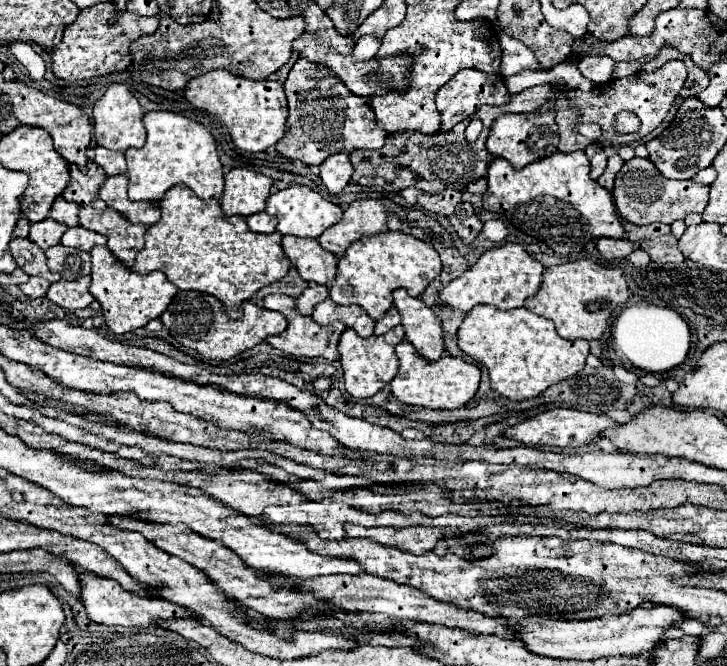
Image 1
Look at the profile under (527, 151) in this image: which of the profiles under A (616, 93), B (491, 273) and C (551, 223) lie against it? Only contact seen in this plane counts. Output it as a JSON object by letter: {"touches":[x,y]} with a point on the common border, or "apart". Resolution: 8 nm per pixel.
{"A":{"touches":[556,125]},"B":"apart","C":{"touches":[526,164]}}

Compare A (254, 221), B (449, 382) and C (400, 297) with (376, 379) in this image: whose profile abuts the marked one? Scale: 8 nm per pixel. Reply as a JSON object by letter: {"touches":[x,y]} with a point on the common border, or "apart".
{"A":"apart","B":{"touches":[397,358]},"C":{"touches":[404,330]}}

